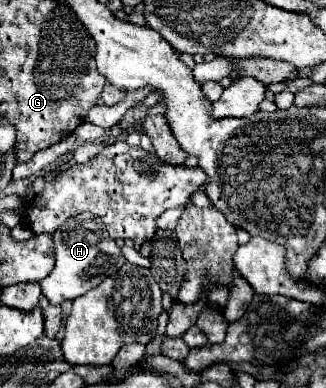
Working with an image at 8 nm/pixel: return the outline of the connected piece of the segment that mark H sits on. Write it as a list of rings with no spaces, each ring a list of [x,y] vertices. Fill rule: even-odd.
[[[89,212],[69,218],[57,232],[53,232],[53,242],[55,268],[45,280],[39,282],[43,294],[53,300],[53,304],[61,304],[63,300],[75,300],[77,296],[99,286],[107,276],[115,274],[125,264],[121,248],[115,240],[109,238],[103,220]]]

